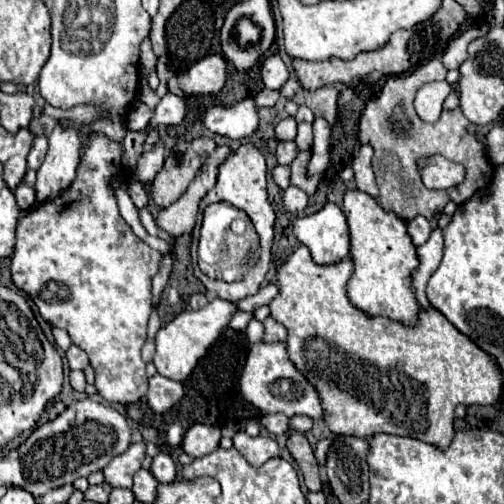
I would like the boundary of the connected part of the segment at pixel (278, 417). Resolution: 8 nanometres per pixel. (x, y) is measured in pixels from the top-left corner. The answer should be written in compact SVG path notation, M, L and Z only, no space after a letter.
M274 413L274 415L262 415L262 425L274 433L274 435L282 435L290 429L290 417L284 413Z

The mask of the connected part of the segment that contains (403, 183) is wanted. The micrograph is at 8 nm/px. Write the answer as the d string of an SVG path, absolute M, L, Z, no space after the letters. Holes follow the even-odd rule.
M432 59L426 65L420 65L400 77L388 77L388 81L384 83L380 97L374 101L366 103L366 109L360 117L360 133L358 139L360 141L368 141L374 147L374 157L372 157L372 171L376 175L376 183L380 189L378 201L386 211L396 211L404 221L412 221L414 217L422 215L428 221L434 219L434 215L438 211L444 209L444 205L448 201L464 203L464 199L468 199L474 191L484 189L494 175L494 165L488 159L488 153L484 149L484 143L480 143L474 133L486 135L494 125L498 125L502 119L496 119L488 125L474 125L468 119L464 119L464 115L460 113L460 109L454 111L442 111L442 117L436 123L424 123L412 105L412 97L414 93L430 81L442 81L446 75L446 69L442 65L440 59ZM396 107L402 107L410 125L406 129L394 129L392 127L392 113ZM440 153L446 159L458 161L466 167L466 179L464 183L460 183L458 187L452 189L444 189L444 191L430 191L424 187L418 169L416 169L416 161L420 157L426 155L434 155Z

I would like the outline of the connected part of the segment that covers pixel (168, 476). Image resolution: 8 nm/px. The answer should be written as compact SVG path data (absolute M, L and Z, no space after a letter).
M160 451L152 461L150 473L156 477L158 483L172 483L176 477L176 465L166 451Z

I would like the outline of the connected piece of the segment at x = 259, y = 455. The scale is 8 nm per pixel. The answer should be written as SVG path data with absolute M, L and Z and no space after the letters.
M238 431L232 441L234 441L234 447L240 451L240 455L254 467L266 463L272 457L278 457L280 453L278 443L272 437L264 437L264 435L250 437L244 431Z

